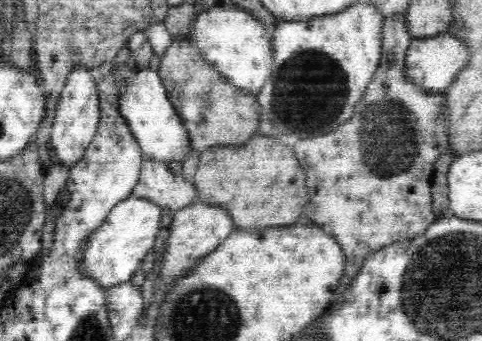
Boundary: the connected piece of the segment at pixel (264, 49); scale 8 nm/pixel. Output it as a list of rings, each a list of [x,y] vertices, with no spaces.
[[[219,4],[205,11],[199,9],[193,22],[194,30],[188,35],[205,60],[218,68],[228,83],[250,94],[260,94],[273,66],[272,30],[258,20],[242,8]]]

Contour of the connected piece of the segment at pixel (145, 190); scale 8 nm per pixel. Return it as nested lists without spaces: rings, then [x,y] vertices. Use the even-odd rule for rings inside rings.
[[[146,159],[141,164],[139,180],[132,194],[162,208],[177,210],[194,204],[196,192],[196,186],[174,174],[167,163]]]

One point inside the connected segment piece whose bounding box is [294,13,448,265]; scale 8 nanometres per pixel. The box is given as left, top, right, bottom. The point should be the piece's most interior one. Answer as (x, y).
(370, 179)

